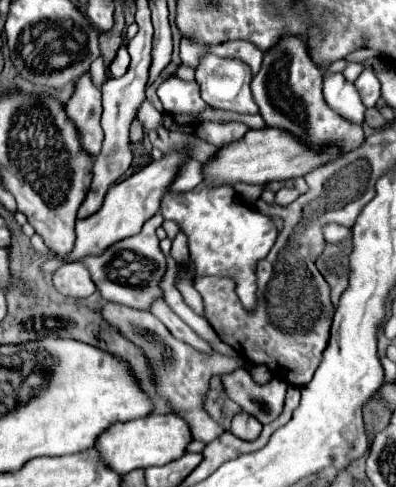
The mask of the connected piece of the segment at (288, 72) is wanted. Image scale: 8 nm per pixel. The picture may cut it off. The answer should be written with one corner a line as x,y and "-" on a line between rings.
297,35
281,37
263,57
261,71
251,81
253,99
259,105
259,113
263,115
269,127
279,127
299,139
313,151
325,151
327,147
335,147
341,153
357,149
361,145
363,129
357,123
341,119
339,113
329,109
323,99
323,81
329,73
343,71
349,61
341,59
331,63
329,67
319,67
311,61
305,43

